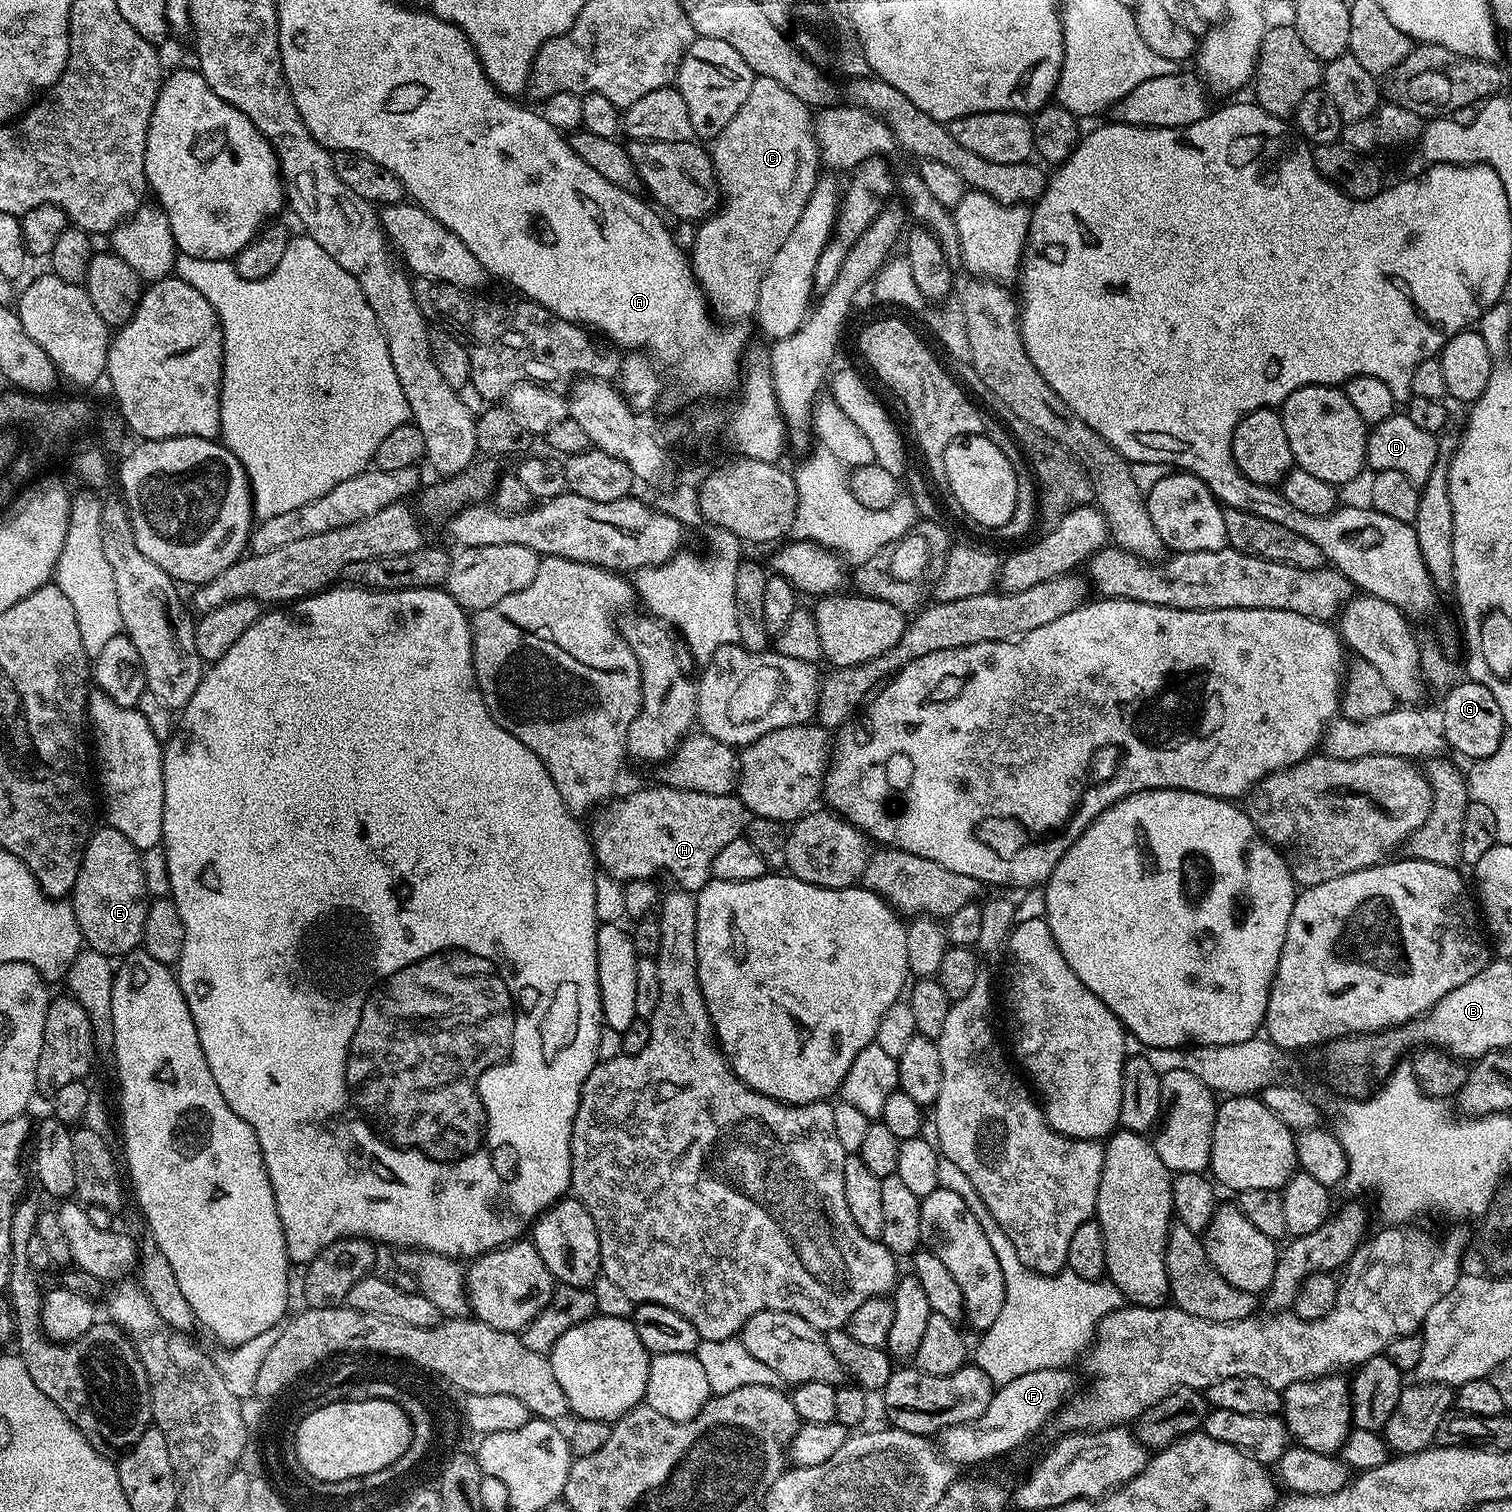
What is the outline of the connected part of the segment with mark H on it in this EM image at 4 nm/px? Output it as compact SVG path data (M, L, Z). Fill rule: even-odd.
M659 787L640 788L621 800L613 799L591 817L590 839L596 863L607 875L621 882L652 880L659 872L669 872L676 879L677 889L695 894L713 879L712 863L718 856L718 850L722 850L722 846L727 846L729 842L734 842L734 838L745 831L746 809L736 794L688 792L684 788Z

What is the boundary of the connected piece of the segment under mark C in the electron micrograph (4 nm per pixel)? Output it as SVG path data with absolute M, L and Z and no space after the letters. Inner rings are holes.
M756 76L750 94L746 94L746 102L742 102L742 110L738 110L738 114L730 118L726 130L711 141L710 155L721 201L716 211L697 227L690 249L692 273L704 291L709 309L721 321L744 322L747 316L749 319L755 313L762 278L766 278L774 254L782 250L782 242L790 238L790 230L798 226L798 218L802 218L802 210L821 175L822 161L814 135L813 113L807 104L794 98L786 86L778 86L774 78Z

